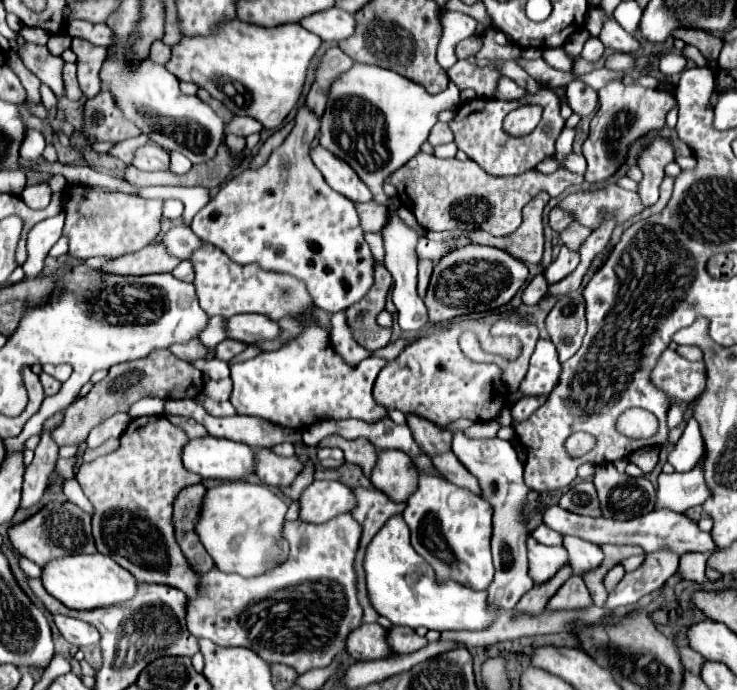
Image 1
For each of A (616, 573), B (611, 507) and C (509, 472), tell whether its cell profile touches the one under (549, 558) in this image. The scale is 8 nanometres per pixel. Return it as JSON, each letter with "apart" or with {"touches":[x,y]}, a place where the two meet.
{"A":"apart","B":"apart","C":{"touches":[528,561]}}

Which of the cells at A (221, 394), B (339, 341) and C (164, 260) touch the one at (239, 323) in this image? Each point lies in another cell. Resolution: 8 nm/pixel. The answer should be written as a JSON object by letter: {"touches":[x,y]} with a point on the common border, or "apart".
{"A":"apart","B":"apart","C":"apart"}

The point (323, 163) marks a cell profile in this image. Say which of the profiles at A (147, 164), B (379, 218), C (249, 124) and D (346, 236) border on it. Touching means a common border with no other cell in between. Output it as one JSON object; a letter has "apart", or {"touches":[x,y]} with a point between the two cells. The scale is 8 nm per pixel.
{"A":"apart","B":{"touches":[364,202]},"C":"apart","D":{"touches":[327,182]}}

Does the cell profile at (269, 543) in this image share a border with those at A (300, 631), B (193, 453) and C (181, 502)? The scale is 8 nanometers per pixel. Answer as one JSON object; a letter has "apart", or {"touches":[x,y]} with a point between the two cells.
{"A":{"touches":[246,576]},"B":{"touches":[234,480]},"C":{"touches":[197,533]}}

